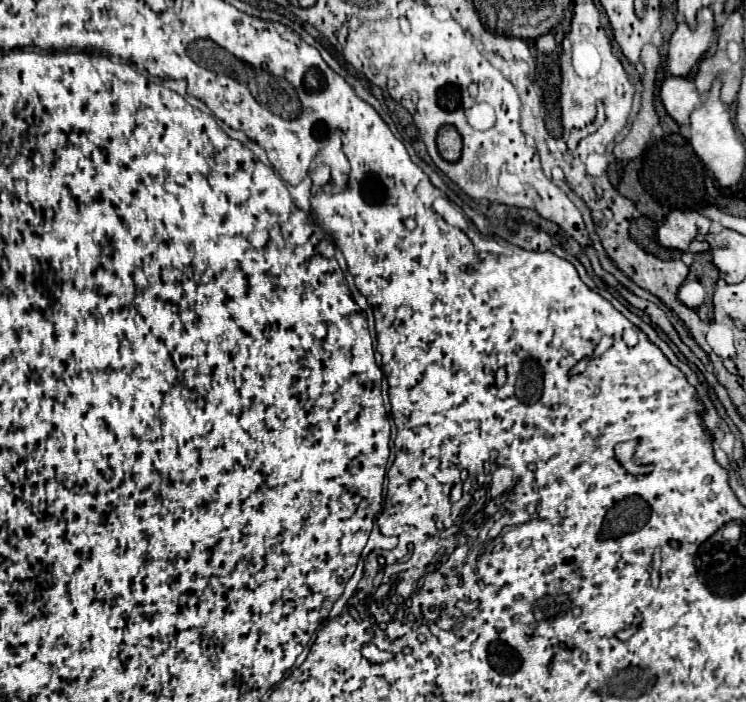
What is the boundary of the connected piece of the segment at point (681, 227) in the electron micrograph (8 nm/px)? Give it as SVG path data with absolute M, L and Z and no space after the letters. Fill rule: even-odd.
M670 211L664 225L658 229L658 243L668 249L688 251L690 243L698 237L704 237L708 233L710 221L692 211Z

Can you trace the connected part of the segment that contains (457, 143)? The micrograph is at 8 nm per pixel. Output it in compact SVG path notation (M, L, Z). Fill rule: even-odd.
M444 125L438 131L438 153L444 161L456 163L462 155L462 137L452 125Z

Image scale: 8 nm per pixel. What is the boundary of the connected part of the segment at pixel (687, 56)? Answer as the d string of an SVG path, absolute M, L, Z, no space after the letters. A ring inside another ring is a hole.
M700 9L696 17L698 25L696 29L688 29L684 21L678 23L678 29L674 31L670 39L668 49L668 69L676 77L686 77L694 63L698 65L700 59L706 55L712 43L714 33L714 15L710 9Z

